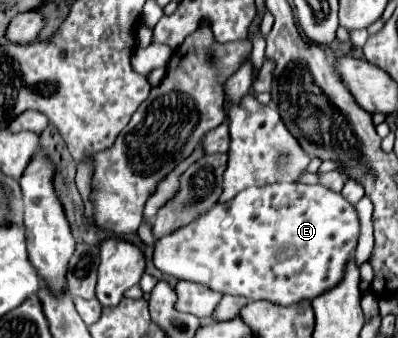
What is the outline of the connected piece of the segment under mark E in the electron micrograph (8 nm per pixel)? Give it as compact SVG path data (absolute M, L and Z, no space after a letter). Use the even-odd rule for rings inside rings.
M270 184L246 188L232 202L216 204L196 222L154 244L154 266L174 278L204 284L222 294L270 300L282 306L312 300L336 286L358 244L358 214L338 192L322 184Z

